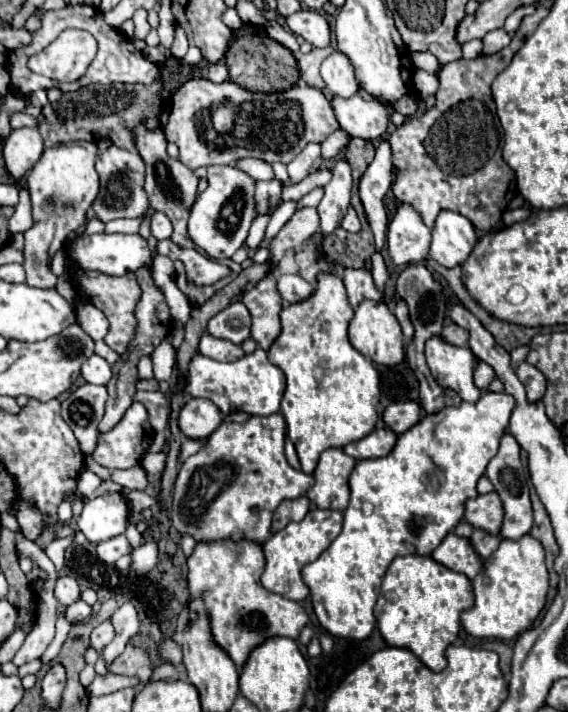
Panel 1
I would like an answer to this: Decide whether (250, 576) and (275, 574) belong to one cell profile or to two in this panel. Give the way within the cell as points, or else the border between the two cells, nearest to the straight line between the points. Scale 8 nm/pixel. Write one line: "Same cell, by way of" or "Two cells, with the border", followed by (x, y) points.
Two cells, with the border (263, 546), (265, 571), (261, 578), (261, 584), (268, 591), (278, 593), (283, 598), (304, 603)

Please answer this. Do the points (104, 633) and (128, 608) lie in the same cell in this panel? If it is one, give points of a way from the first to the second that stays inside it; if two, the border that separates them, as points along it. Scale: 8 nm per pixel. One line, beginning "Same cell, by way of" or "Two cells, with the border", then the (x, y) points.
Two cells, with the border (101, 652), (114, 640), (115, 637), (115, 629), (110, 620)

